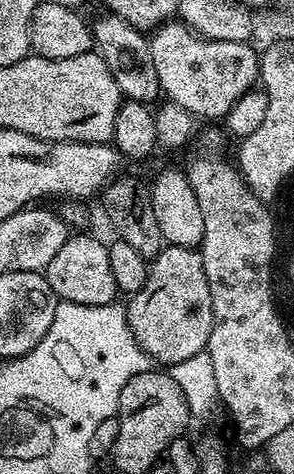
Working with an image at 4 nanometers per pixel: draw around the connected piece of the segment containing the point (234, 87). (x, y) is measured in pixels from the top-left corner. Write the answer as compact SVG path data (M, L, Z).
M169 20L150 34L151 50L161 91L196 118L220 118L254 84L260 73L260 54L247 42L201 38L179 20Z

